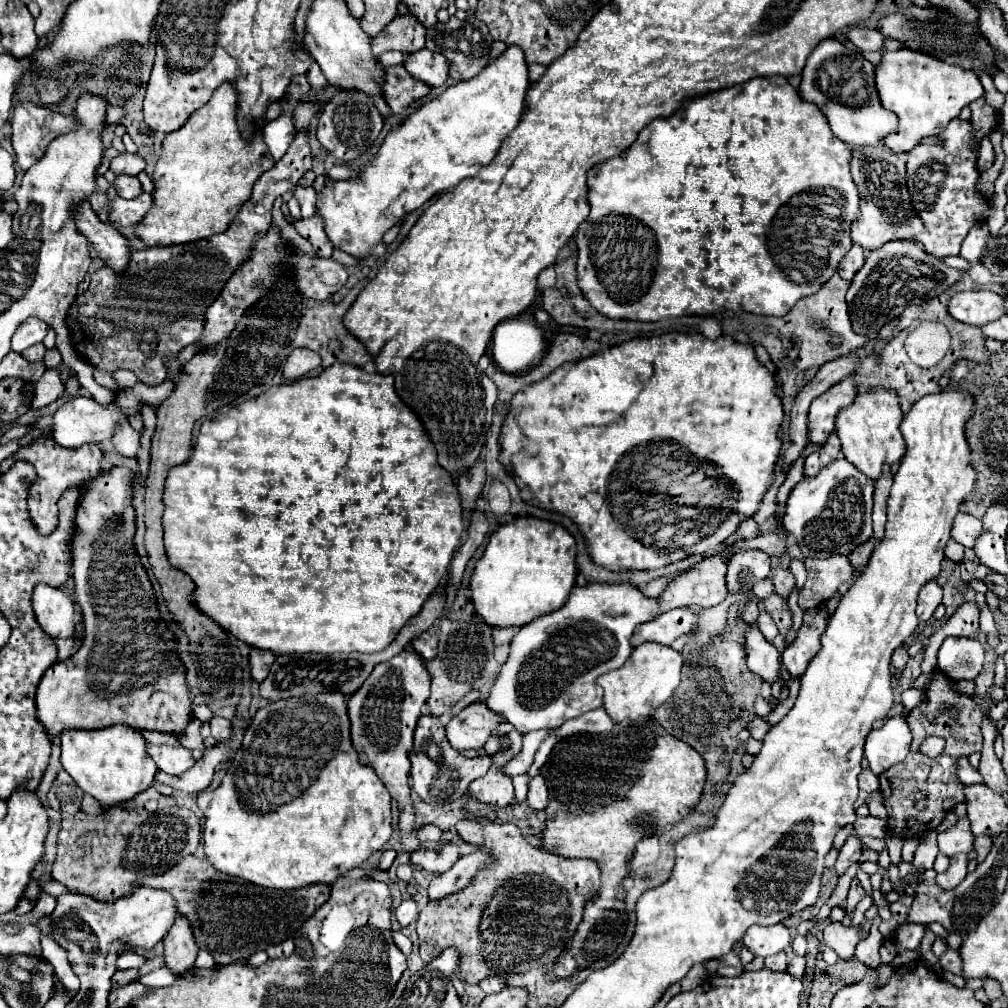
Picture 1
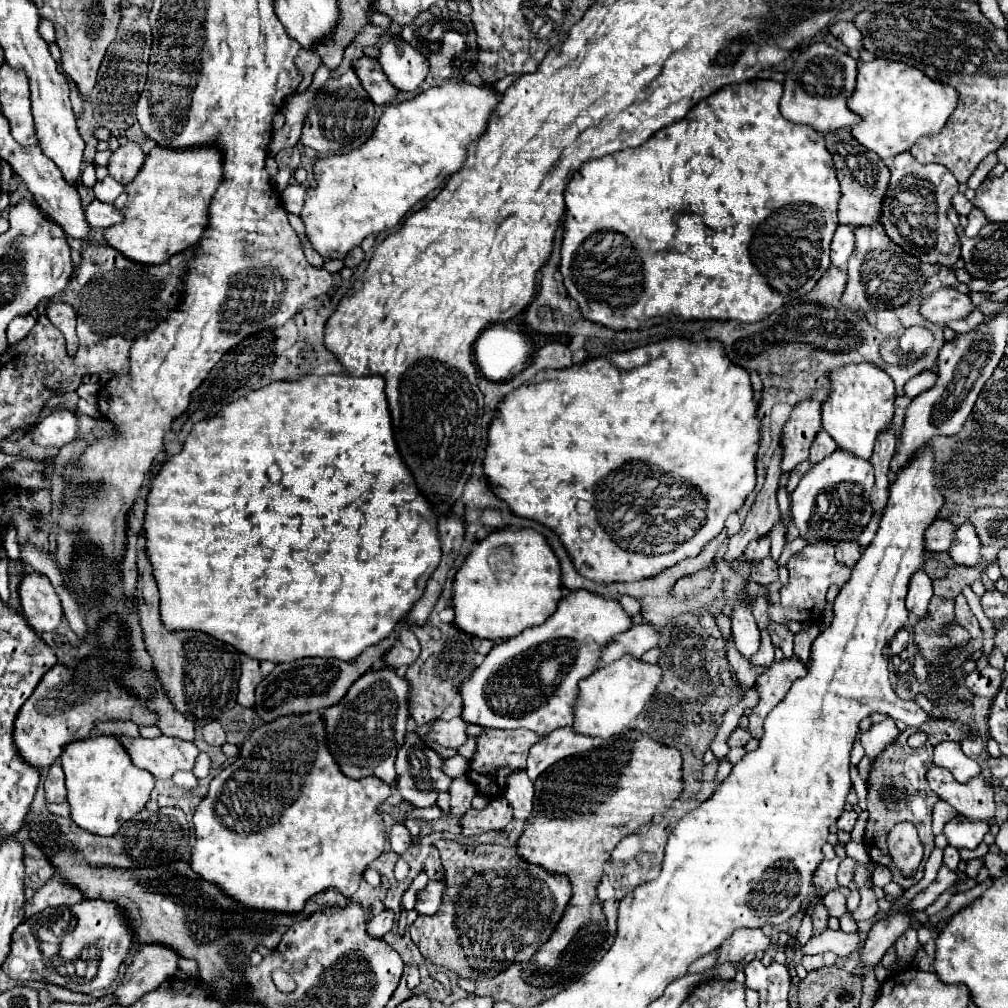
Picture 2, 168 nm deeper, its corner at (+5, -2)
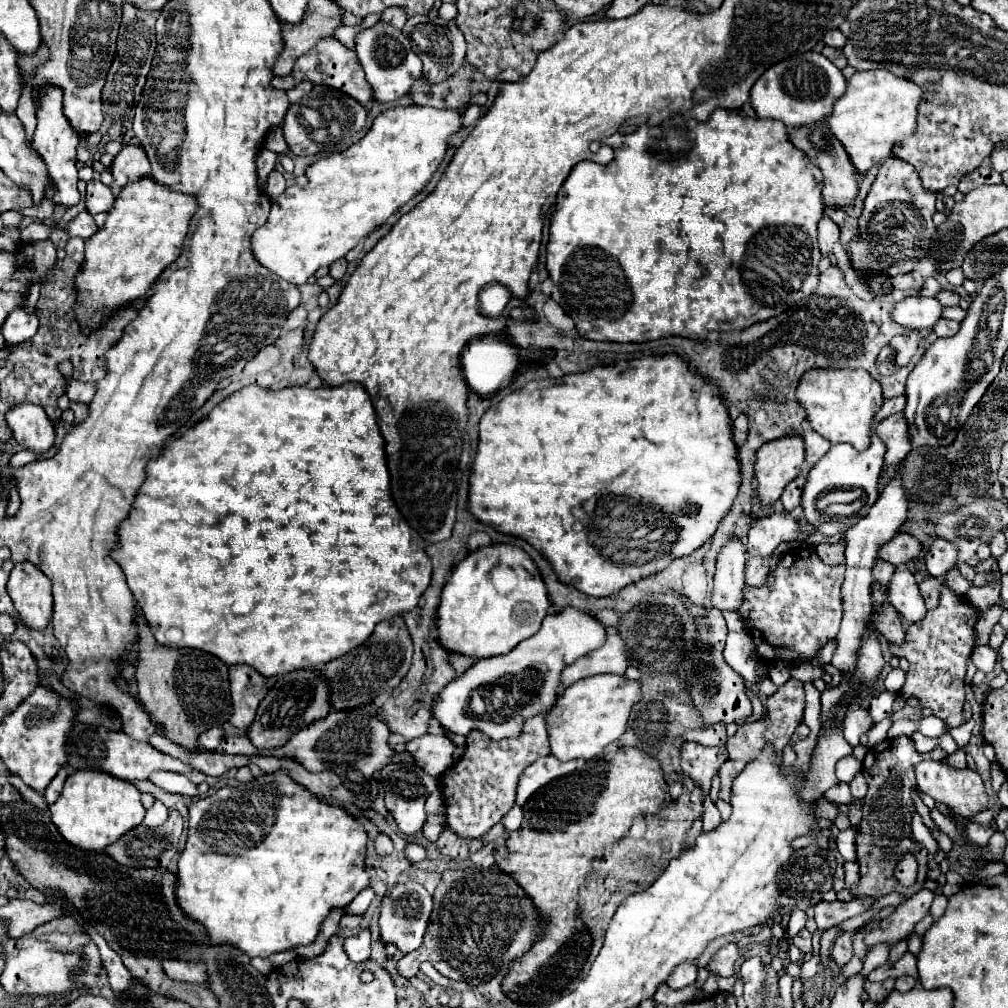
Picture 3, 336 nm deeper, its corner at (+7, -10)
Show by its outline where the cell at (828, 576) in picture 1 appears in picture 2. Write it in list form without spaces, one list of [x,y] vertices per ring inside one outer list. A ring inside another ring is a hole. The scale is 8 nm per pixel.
[[[821,543],[821,545],[807,545],[803,551],[795,553],[787,561],[787,571],[789,571],[789,583],[781,587],[781,599],[773,603],[767,595],[765,589],[759,591],[767,599],[767,613],[769,619],[775,621],[777,625],[785,625],[787,621],[799,621],[799,623],[815,623],[825,609],[825,593],[831,585],[843,587],[847,579],[851,577],[851,569],[843,567],[835,561],[835,551],[833,545]]]

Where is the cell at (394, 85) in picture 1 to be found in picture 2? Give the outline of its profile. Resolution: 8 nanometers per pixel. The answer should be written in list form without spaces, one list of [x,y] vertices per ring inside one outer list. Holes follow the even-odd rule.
[[[361,57],[353,63],[353,69],[359,75],[359,81],[363,83],[363,89],[371,95],[371,101],[375,105],[387,105],[399,93],[395,87],[391,87],[389,79],[383,75],[377,59]]]

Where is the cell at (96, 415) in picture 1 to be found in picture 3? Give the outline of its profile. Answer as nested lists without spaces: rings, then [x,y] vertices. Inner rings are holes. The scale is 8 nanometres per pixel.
[[[17,405],[9,411],[7,423],[15,435],[15,441],[23,449],[45,453],[55,445],[55,425],[41,407]]]

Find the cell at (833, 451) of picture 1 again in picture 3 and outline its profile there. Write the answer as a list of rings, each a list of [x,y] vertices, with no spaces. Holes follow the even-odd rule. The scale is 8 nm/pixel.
[[[815,431],[803,433],[803,441],[805,441],[805,461],[813,467],[827,451],[829,451],[829,441],[823,439],[821,435],[817,435]]]

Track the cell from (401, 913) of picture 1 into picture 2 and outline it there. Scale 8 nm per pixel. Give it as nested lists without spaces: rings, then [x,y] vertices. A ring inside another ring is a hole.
[[[383,909],[379,915],[367,921],[367,935],[373,935],[373,939],[381,939],[387,931],[391,931],[391,927],[393,927],[393,911]]]

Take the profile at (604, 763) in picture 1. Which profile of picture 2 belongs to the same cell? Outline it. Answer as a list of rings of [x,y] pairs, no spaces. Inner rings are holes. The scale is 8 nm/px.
[[[627,731],[601,747],[563,759],[539,777],[531,817],[517,839],[517,853],[549,873],[567,875],[573,897],[551,939],[523,969],[523,979],[529,985],[565,987],[587,973],[587,965],[603,957],[607,939],[611,947],[613,937],[607,933],[607,921],[597,899],[597,883],[605,863],[623,837],[649,823],[655,813],[665,813],[681,795],[681,789],[679,751],[639,731]]]

